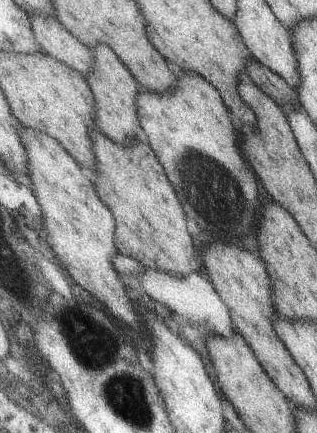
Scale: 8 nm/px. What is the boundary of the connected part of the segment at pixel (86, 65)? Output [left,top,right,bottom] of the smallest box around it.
[29,13,93,76]

